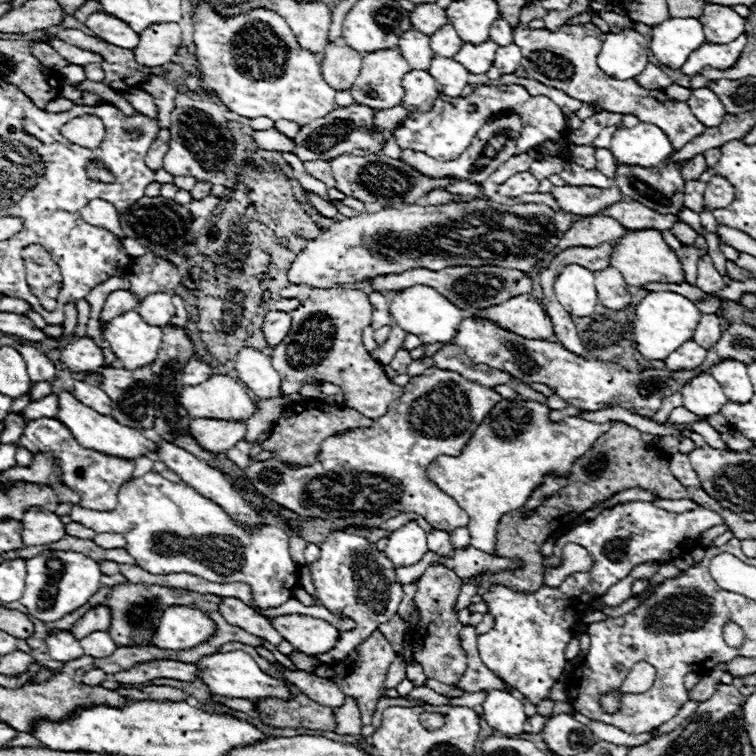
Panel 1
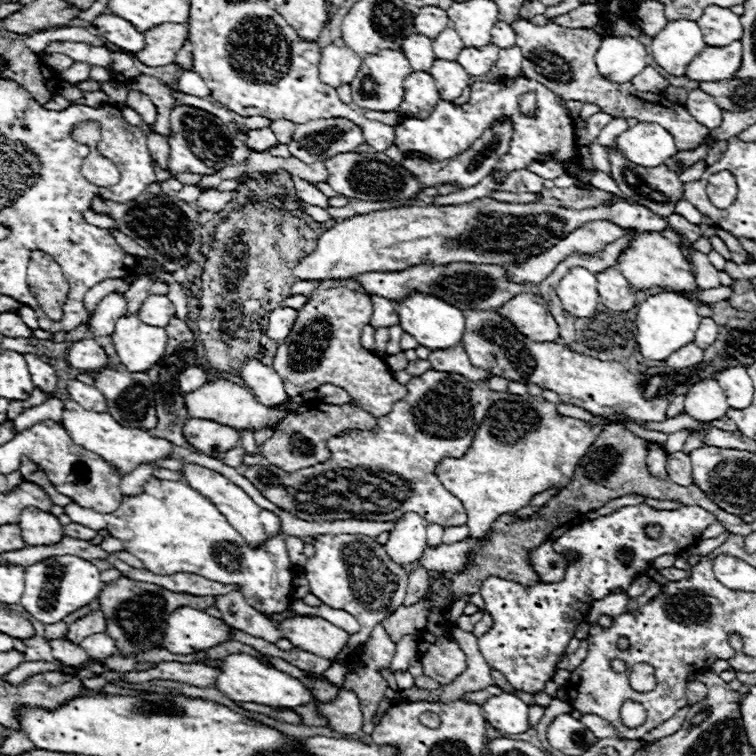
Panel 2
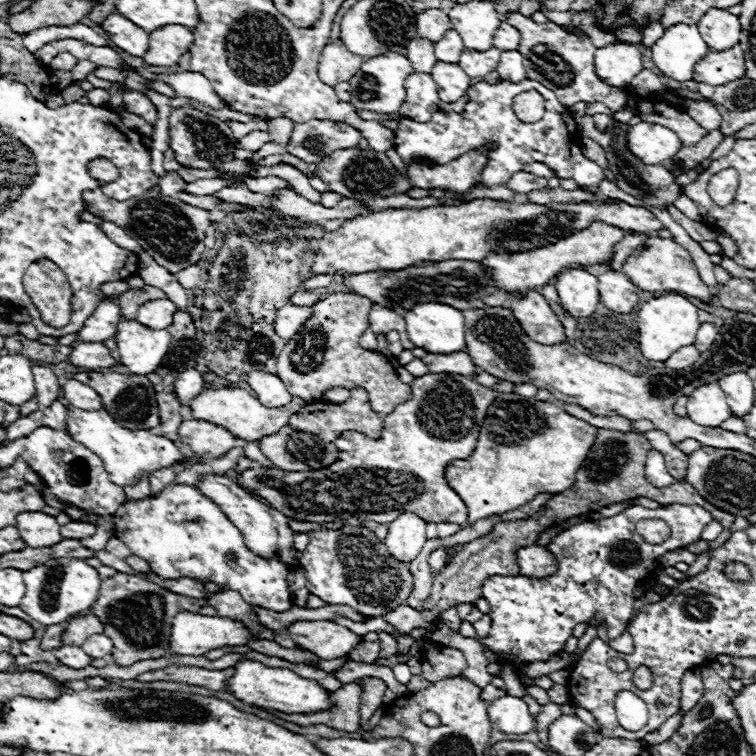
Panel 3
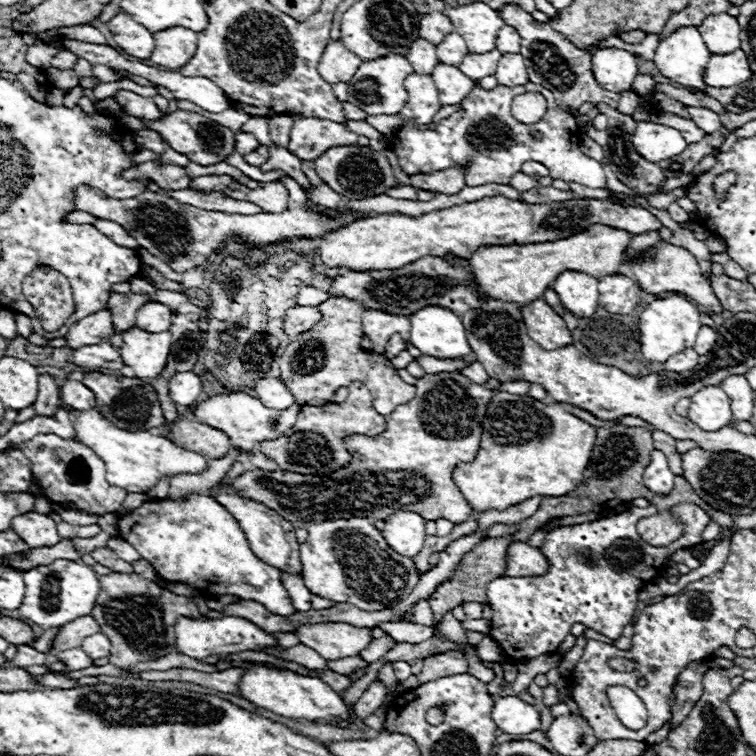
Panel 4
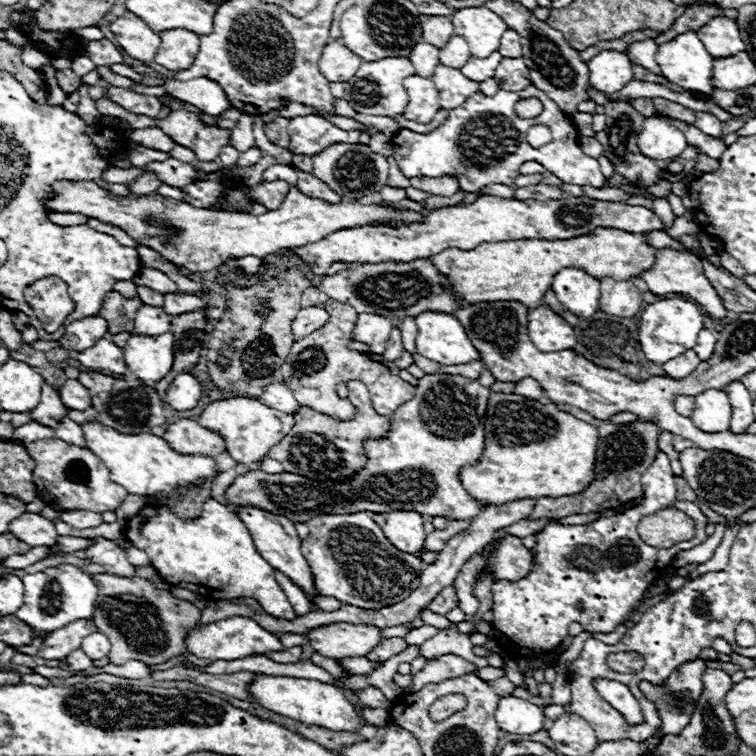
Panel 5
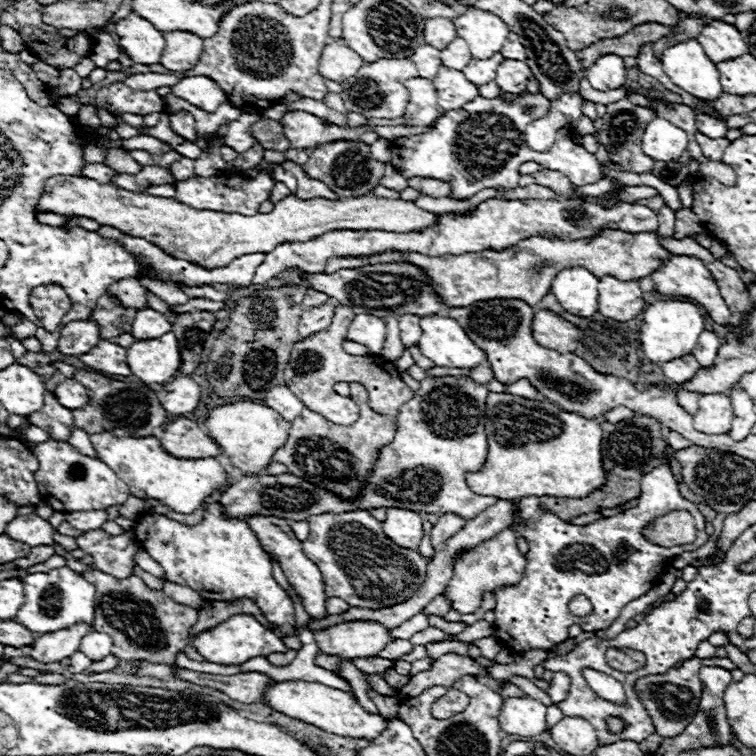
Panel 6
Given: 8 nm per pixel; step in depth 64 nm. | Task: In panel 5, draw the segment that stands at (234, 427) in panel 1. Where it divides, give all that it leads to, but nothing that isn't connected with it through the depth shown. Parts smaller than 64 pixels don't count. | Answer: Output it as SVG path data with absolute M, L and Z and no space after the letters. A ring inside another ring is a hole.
M180 418L170 424L162 438L170 444L172 450L180 454L200 454L216 458L226 450L224 440L218 434L212 434L210 430L188 418Z

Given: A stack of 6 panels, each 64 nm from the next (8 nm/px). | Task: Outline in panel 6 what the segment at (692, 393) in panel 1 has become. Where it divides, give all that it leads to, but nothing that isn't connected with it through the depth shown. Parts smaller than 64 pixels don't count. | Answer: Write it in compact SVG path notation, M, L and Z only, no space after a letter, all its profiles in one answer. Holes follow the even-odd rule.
M702 394L698 404L700 404L700 408L694 414L694 426L696 426L696 430L700 430L704 434L728 434L730 432L734 414L732 414L730 398L726 394Z

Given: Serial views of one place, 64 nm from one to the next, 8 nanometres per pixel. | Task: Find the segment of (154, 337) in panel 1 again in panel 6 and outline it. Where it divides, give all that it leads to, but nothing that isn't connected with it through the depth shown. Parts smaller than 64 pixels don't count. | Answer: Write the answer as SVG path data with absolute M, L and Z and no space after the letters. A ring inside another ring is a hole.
M168 332L156 340L136 340L128 350L128 366L144 384L166 384L182 364L178 340Z

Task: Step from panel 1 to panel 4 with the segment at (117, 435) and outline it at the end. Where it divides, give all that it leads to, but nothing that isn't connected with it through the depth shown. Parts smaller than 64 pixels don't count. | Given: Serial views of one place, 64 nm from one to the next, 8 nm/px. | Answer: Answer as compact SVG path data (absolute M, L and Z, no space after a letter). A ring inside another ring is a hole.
M70 410L70 420L76 428L78 440L92 448L106 464L108 482L128 490L128 492L148 492L164 476L174 478L176 474L196 474L208 468L208 460L200 454L176 448L168 438L154 436L150 432L128 432L112 426L96 410Z

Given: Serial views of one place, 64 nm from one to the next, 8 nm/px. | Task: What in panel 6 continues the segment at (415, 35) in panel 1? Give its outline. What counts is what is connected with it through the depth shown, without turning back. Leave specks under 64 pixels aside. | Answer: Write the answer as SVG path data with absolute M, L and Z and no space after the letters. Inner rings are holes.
M422 44L422 46L418 46L418 48L414 50L414 54L412 54L412 62L416 64L418 74L420 74L422 78L432 80L432 78L436 76L438 68L442 66L440 50L436 50L436 48L430 46L430 44Z

